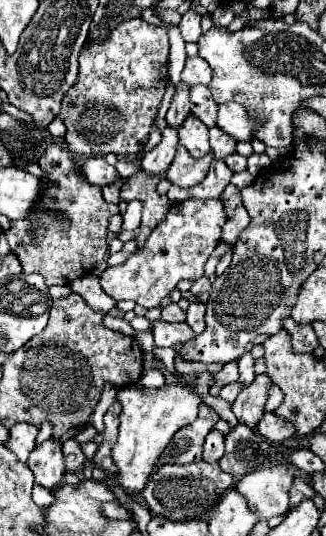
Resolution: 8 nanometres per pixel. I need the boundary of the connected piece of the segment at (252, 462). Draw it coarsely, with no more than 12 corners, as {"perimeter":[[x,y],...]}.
{"perimeter":[[238,423],[226,435],[222,471],[242,477],[280,451]]}

